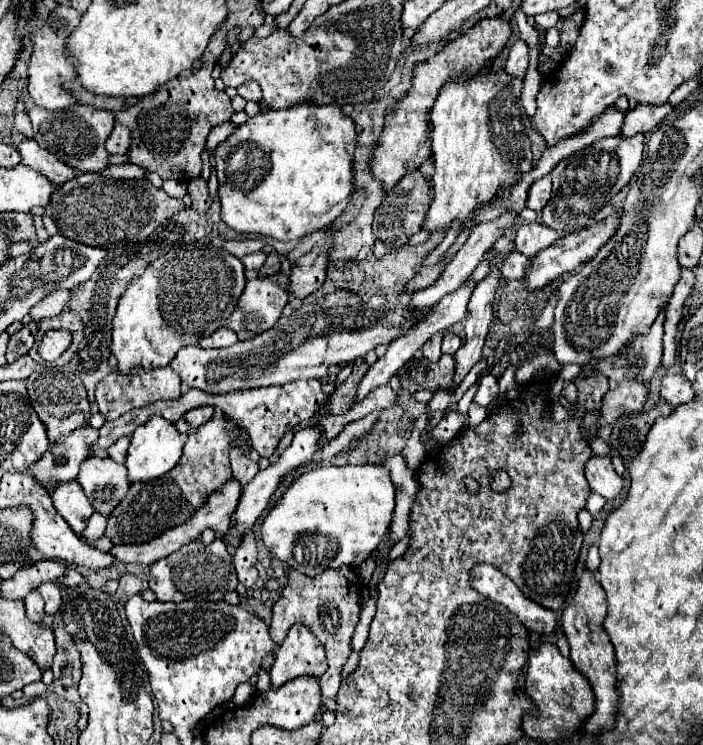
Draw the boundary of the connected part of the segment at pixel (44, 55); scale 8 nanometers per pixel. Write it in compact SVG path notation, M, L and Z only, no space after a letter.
M58 6L56 12L52 12L46 20L46 24L32 36L34 52L28 64L28 94L34 100L36 106L46 110L66 110L70 106L80 104L68 90L64 90L64 84L76 78L76 70L72 60L66 56L66 38L76 30L80 24L80 14L68 6Z

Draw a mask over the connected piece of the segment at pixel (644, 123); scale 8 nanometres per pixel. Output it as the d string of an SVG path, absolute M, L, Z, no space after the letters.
M638 104L638 108L630 110L626 116L624 116L624 124L622 124L622 130L620 130L620 136L624 138L630 138L630 136L636 136L638 132L646 134L654 128L658 128L664 118L672 112L672 104L664 104L664 106L648 106L648 104Z

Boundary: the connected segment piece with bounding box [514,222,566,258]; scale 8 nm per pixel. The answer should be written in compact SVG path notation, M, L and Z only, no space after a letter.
M530 222L530 224L522 224L516 232L516 250L528 258L536 256L540 250L548 248L552 242L556 242L558 238L562 238L566 232L558 232L552 230L548 226L544 226L542 222Z

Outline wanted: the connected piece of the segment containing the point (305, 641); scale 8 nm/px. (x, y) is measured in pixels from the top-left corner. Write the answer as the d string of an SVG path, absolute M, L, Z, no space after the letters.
M294 624L276 652L270 668L272 688L280 688L298 676L322 676L326 672L326 654L320 640L304 624Z

